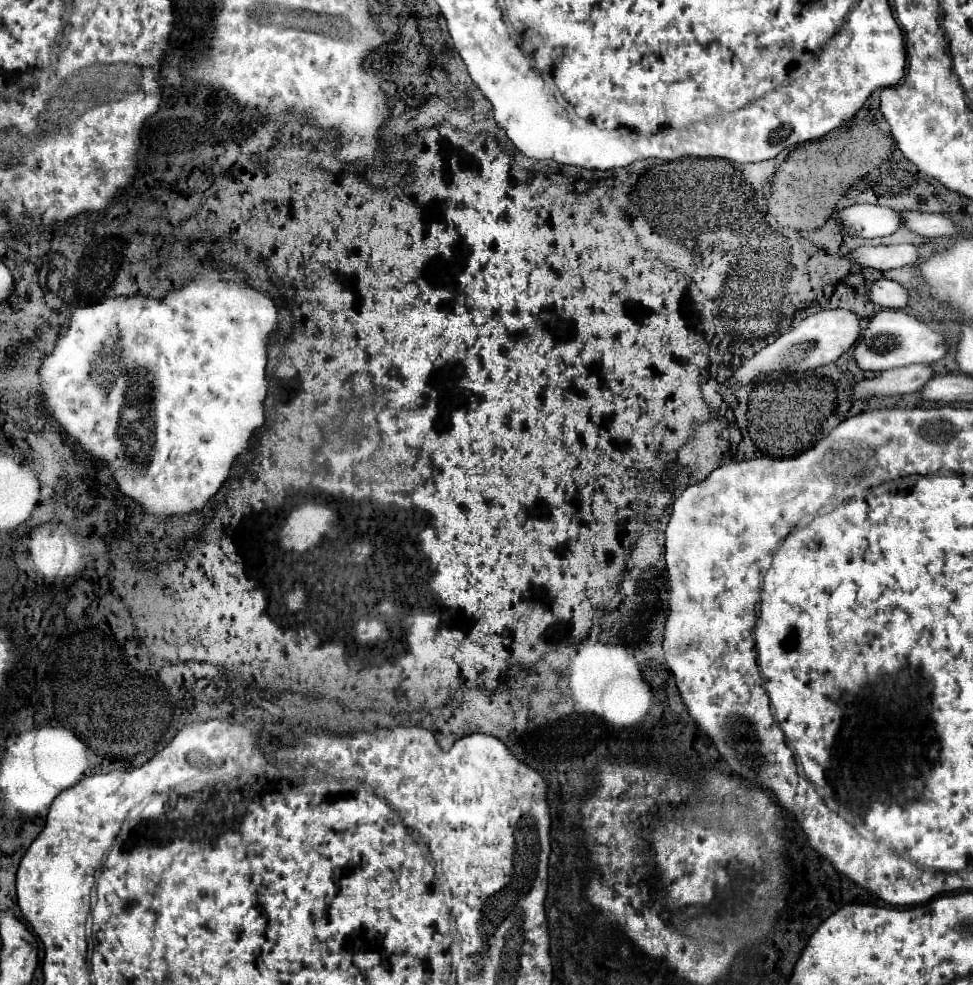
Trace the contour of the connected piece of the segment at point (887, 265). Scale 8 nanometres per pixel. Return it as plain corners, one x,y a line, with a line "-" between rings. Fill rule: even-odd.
890,245
890,247
858,247
850,253
850,259
858,265
874,267
880,271
902,269
918,261
916,245

